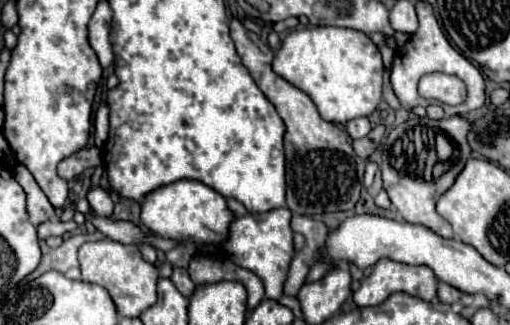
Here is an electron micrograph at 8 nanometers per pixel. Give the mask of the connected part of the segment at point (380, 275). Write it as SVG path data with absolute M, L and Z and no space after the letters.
M382 258L374 264L372 274L364 278L360 288L354 292L354 302L360 308L376 306L382 304L394 292L406 292L414 298L430 302L436 296L436 288L438 280L432 270Z

